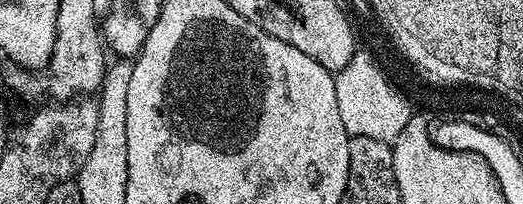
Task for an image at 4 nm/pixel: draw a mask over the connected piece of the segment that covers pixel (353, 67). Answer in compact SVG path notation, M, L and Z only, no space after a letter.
M358 50L342 71L335 73L335 78L338 114L342 114L342 126L346 126L349 137L361 136L394 142L398 134L406 130L406 122L410 122L414 115L413 105L400 88L401 93L384 77L383 70L376 65L370 53Z

